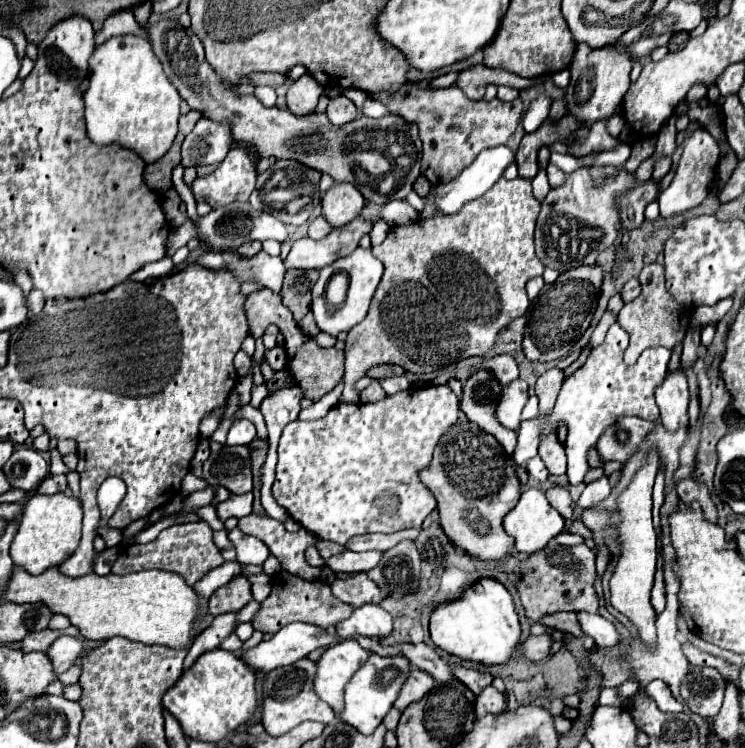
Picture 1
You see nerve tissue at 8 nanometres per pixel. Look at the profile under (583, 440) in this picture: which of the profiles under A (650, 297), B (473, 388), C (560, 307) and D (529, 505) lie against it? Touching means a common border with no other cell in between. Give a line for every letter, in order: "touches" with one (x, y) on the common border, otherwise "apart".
A: touches (628, 345)
B: touches (516, 443)
C: apart
D: apart

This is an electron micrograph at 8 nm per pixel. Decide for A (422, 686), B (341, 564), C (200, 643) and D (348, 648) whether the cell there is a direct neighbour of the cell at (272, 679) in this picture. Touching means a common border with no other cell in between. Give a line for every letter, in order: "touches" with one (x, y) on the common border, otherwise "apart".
A: apart
B: apart
C: apart
D: touches (317, 695)

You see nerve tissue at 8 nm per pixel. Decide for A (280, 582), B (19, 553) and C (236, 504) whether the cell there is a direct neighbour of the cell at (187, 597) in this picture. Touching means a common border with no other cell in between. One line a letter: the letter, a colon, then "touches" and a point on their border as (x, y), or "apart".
A: apart
B: touches (32, 573)
C: apart

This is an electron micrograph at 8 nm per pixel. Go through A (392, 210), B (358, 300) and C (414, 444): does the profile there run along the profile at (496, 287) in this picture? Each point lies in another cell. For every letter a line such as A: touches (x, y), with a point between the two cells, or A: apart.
A: touches (405, 224)
B: touches (375, 288)
C: touches (349, 402)

